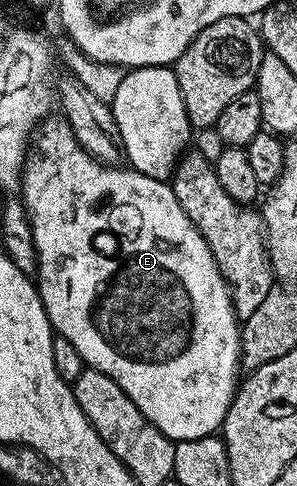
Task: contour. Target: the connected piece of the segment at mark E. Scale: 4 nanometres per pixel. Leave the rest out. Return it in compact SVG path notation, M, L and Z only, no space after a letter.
M48 117L38 125L37 134L29 143L27 158L23 160L21 180L21 194L23 202L27 205L35 242L39 296L45 305L45 313L49 317L54 334L65 337L65 341L75 346L86 366L105 373L105 377L113 377L113 381L117 381L117 385L121 385L121 389L129 393L129 401L133 401L133 405L137 405L137 409L141 409L141 413L145 413L145 417L150 423L157 425L157 429L161 429L165 437L178 441L216 434L223 426L223 418L227 415L241 379L241 321L235 315L235 307L231 303L231 290L217 269L217 261L213 261L209 245L205 245L201 233L195 228L193 221L189 221L185 209L181 209L170 182L145 177L140 171L128 169L123 165L99 163L77 141L66 118L55 118Z

